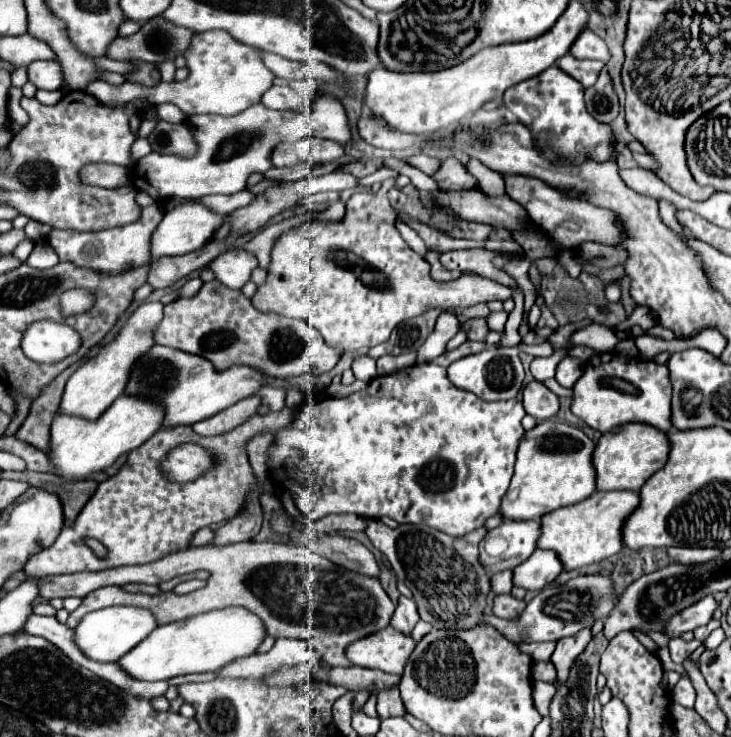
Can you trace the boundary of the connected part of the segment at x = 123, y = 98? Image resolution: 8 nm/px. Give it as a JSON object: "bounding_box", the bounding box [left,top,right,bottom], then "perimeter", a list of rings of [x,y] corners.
{"bounding_box":[87,30,275,116],"perimeter":[[[223,30],[201,32],[191,38],[191,46],[185,54],[189,76],[183,82],[159,82],[153,88],[135,82],[123,82],[121,86],[111,86],[107,82],[93,82],[89,84],[87,92],[103,104],[109,102],[123,102],[127,104],[133,100],[146,100],[152,106],[171,103],[179,106],[187,116],[191,114],[219,114],[219,116],[233,116],[247,110],[251,104],[257,104],[265,90],[271,88],[275,74],[263,64],[261,52],[247,44],[235,42]]]}

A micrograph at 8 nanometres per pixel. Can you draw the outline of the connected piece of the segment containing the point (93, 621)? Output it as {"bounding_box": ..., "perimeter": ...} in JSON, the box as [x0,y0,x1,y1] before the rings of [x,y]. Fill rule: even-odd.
{"bounding_box":[75,606,159,662],"perimeter":[[[111,606],[87,614],[75,628],[75,642],[91,660],[97,662],[117,662],[131,648],[135,648],[143,638],[147,638],[159,624],[147,608],[137,606]]]}

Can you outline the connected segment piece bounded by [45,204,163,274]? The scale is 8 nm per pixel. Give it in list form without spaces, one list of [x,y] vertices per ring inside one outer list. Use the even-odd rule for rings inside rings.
[[[151,204],[141,210],[139,220],[117,226],[117,228],[107,228],[99,232],[77,232],[77,230],[51,230],[47,234],[47,244],[57,252],[61,262],[73,262],[75,266],[91,268],[97,272],[107,272],[107,274],[119,274],[129,268],[137,268],[143,264],[151,262],[151,234],[163,220],[163,210],[157,204]]]

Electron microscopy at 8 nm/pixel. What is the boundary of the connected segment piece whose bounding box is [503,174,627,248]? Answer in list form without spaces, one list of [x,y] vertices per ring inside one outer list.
[[[507,174],[503,176],[503,180],[505,180],[507,196],[519,202],[527,210],[533,224],[543,228],[557,244],[565,248],[577,248],[583,242],[597,242],[603,246],[625,246],[627,234],[625,234],[619,214],[615,214],[613,210],[599,208],[577,198],[569,198],[565,192],[559,192],[557,188],[549,186],[547,182],[539,178]]]

